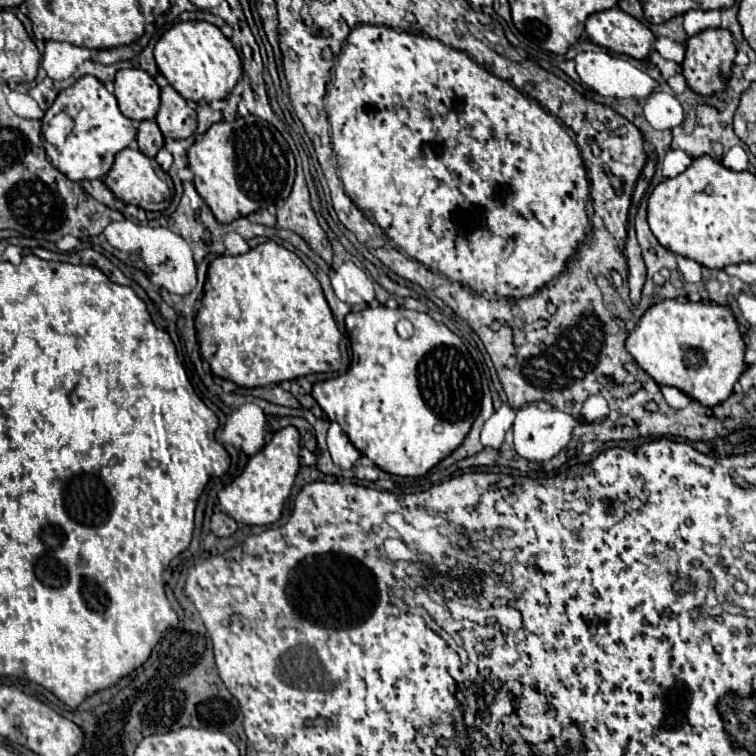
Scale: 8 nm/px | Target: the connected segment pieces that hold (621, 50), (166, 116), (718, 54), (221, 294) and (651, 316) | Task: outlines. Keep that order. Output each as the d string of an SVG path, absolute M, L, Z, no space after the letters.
M619 7L589 15L585 31L595 45L633 59L647 59L655 41L645 23L627 15Z
M167 85L161 89L161 107L155 123L159 125L163 137L187 139L197 129L197 113L189 101Z
M705 29L687 41L687 53L683 59L683 75L687 85L699 95L713 95L725 89L725 79L731 73L735 59L733 35L727 29Z
M265 241L245 255L219 255L209 263L203 299L195 315L195 329L201 355L213 375L233 381L239 387L265 387L309 373L345 370L348 366L346 351L339 349L344 335L335 325L319 281L295 253L275 241Z
M677 299L661 301L653 307L649 307L643 317L637 321L635 329L629 333L625 341L625 349L631 353L631 357L637 361L637 365L655 379L657 385L669 385L679 391L683 391L693 401L715 407L723 403L733 393L733 383L741 377L745 371L745 343L739 331L739 325L731 313L729 307L713 305L713 303L681 303Z

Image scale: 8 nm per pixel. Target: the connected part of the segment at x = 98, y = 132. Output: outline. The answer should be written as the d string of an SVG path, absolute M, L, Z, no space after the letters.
M85 75L71 87L63 89L55 103L45 111L41 123L43 139L53 145L45 149L47 157L51 159L53 167L71 181L105 177L113 165L115 153L129 147L137 135L133 121L119 111L115 95L109 93L93 75Z

